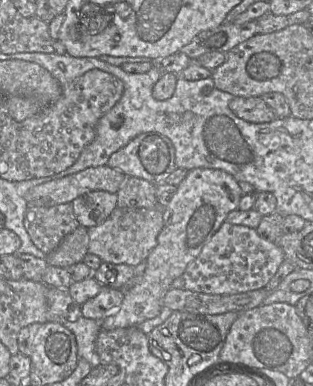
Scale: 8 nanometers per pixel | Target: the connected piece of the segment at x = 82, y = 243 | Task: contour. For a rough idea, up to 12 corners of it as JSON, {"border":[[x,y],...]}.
{"border":[[78,226],[50,254],[50,266],[68,268],[88,253],[88,228]]}

